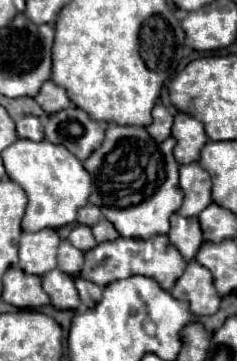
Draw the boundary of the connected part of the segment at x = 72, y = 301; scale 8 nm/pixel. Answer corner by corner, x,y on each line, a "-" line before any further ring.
57,268
43,276
43,290
49,294
51,304
59,310
75,310
81,304
73,278

